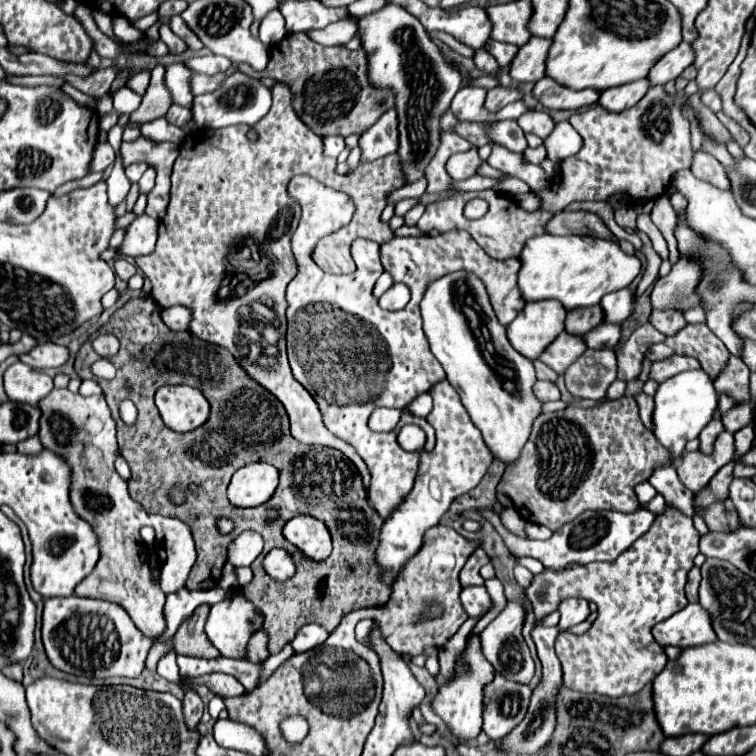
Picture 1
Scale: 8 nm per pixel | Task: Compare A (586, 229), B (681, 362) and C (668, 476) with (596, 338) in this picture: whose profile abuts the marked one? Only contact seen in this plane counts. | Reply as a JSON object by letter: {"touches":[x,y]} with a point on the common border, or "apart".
{"A":"apart","B":"apart","C":"apart"}

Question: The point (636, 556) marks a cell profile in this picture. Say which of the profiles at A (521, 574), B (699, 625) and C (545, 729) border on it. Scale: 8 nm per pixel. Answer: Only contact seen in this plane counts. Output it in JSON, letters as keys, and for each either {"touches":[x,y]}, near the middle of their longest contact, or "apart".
{"A":{"touches":[529,583]},"B":{"touches":[661,621]},"C":{"touches":[558,658]}}

